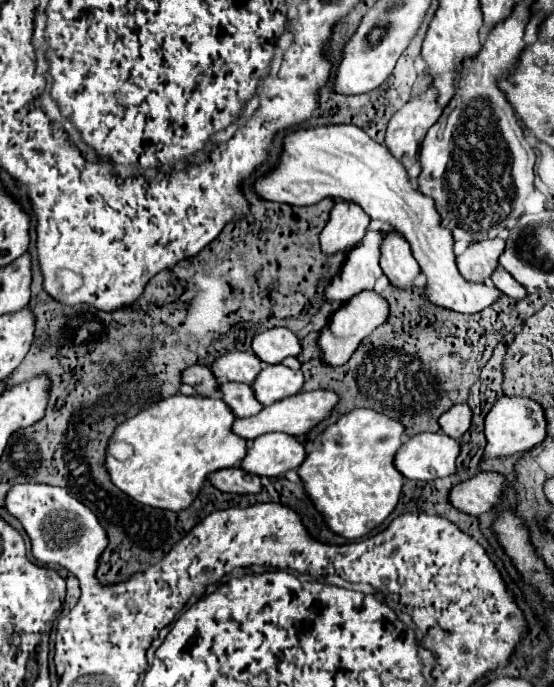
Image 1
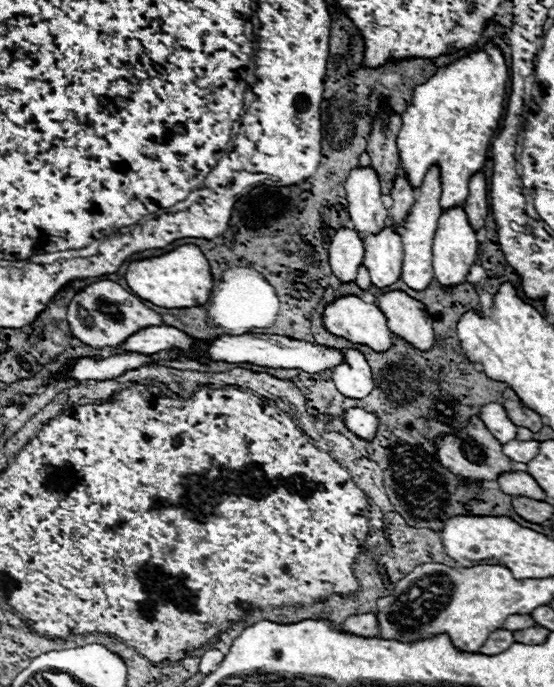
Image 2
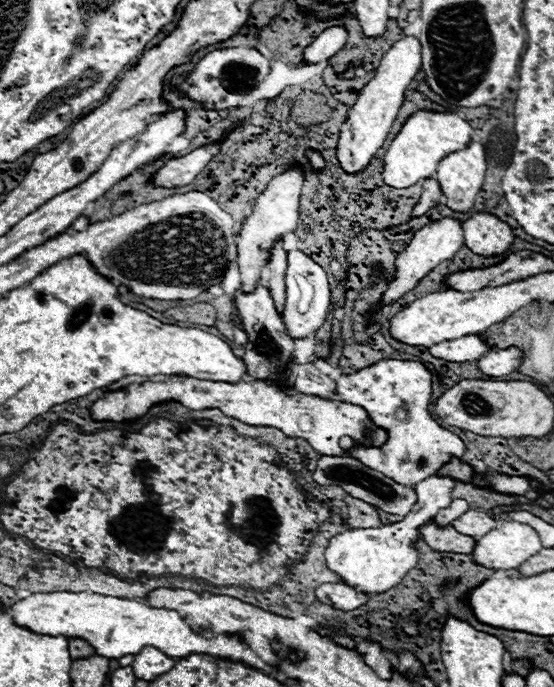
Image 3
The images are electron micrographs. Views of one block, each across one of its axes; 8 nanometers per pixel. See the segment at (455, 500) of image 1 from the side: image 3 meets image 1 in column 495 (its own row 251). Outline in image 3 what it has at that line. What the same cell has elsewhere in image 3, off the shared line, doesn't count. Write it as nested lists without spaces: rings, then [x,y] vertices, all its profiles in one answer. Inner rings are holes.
[[[476,212],[464,222],[464,244],[480,256],[500,256],[514,242],[512,228],[492,214]]]

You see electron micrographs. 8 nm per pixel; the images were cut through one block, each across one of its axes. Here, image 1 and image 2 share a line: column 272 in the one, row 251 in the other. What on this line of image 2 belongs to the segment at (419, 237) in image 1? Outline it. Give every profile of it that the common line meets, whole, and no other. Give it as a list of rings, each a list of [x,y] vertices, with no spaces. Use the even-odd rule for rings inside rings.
[[[184,244],[162,256],[130,262],[126,282],[136,296],[162,308],[190,308],[206,304],[212,290],[210,264],[196,244]]]

